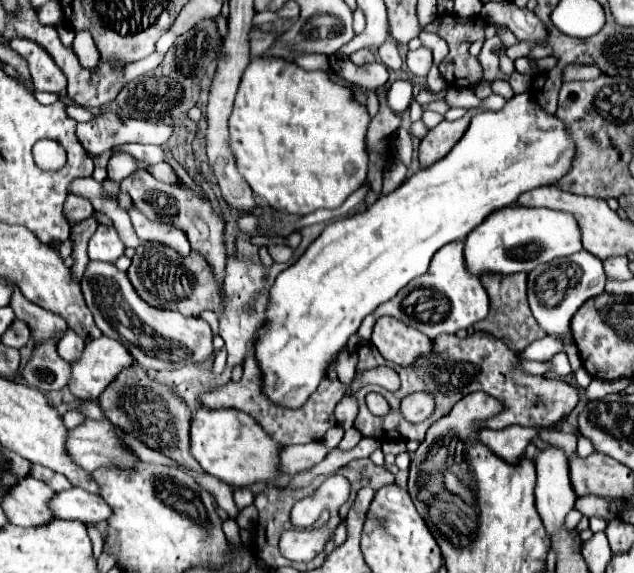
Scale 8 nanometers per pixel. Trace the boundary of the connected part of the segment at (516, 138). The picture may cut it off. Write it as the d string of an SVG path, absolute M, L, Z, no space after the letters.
M522 93L522 95L514 95L512 99L508 99L508 103L500 109L500 111L484 111L484 113L478 113L472 117L466 133L462 135L462 139L452 147L452 151L442 157L438 163L426 167L426 169L420 169L418 173L414 173L410 179L406 179L396 191L392 191L390 195L382 195L374 205L370 205L364 213L358 213L358 215L352 215L352 217L346 217L346 219L338 219L338 221L332 221L330 225L326 225L326 229L320 233L320 237L304 251L304 255L294 263L290 265L288 269L284 269L272 291L270 291L270 305L268 305L268 311L266 311L266 333L262 337L258 337L256 341L256 359L260 363L260 369L262 369L262 375L264 375L264 393L270 397L270 401L278 403L278 405L284 405L284 407L300 407L304 405L304 401L316 391L320 379L324 377L324 373L328 371L330 367L330 361L334 355L338 355L340 351L346 349L346 343L348 343L348 337L354 335L362 323L362 319L366 315L370 315L378 305L382 305L384 301L392 299L402 287L406 287L414 277L420 277L428 271L428 265L430 265L430 259L432 255L444 247L446 243L452 243L452 241L462 241L466 239L466 235L478 227L492 211L496 209L502 209L502 207L508 207L512 203L516 203L516 199L526 193L526 191L532 191L536 187L544 187L544 185L554 185L560 181L560 177L564 177L564 173L568 173L568 169L572 167L572 161L574 161L574 155L576 155L576 145L572 141L572 137L568 135L568 131L564 129L564 123L556 117L556 115L550 115L546 113L534 99L530 93Z

